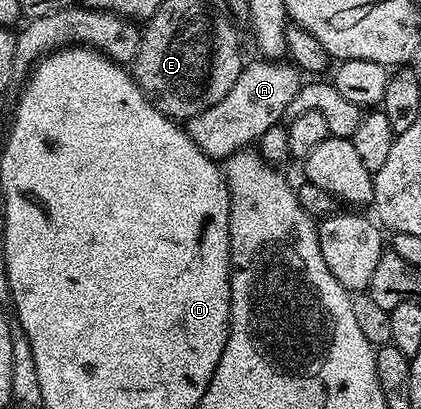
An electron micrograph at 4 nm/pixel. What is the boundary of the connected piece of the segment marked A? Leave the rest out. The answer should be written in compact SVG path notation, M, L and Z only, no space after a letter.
M256 58L253 64L252 61L245 63L244 67L240 69L238 82L234 82L230 94L226 94L226 98L222 98L222 102L218 102L214 106L199 112L185 123L185 132L198 146L200 152L217 162L223 162L229 156L232 156L233 153L255 145L252 143L259 136L266 135L276 123L281 123L284 120L286 106L290 106L290 101L294 98L294 94L298 94L301 83L301 73L291 63L273 62L269 59Z

